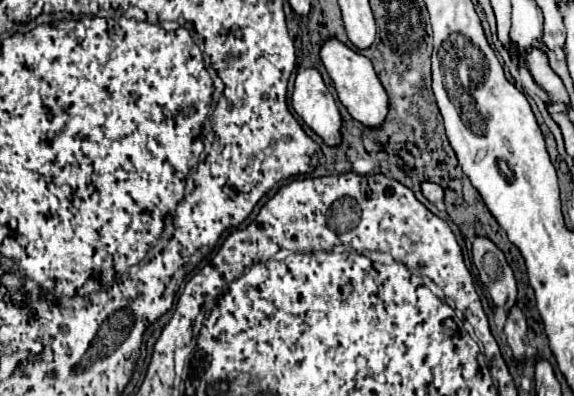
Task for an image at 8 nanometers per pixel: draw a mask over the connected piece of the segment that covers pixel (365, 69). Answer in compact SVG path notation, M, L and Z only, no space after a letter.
M331 38L323 44L321 60L323 60L323 64L335 84L337 96L339 96L341 104L347 108L347 112L367 128L383 126L387 112L389 112L389 96L387 96L385 88L381 86L381 82L373 70L373 64L363 54L347 48L343 42L339 42L335 38Z

